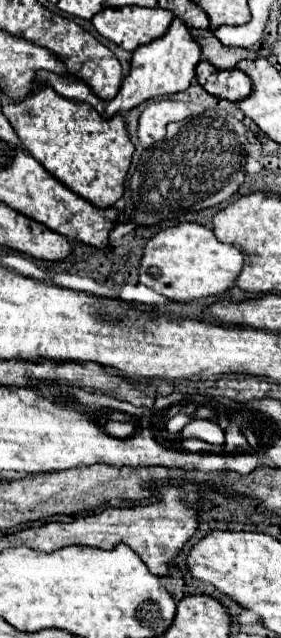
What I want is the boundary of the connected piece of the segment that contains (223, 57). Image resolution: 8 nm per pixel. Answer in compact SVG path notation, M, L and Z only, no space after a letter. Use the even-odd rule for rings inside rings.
M190 29L194 41L202 47L202 57L218 69L234 69L240 59L256 59L256 51L242 47L224 47L210 29Z

